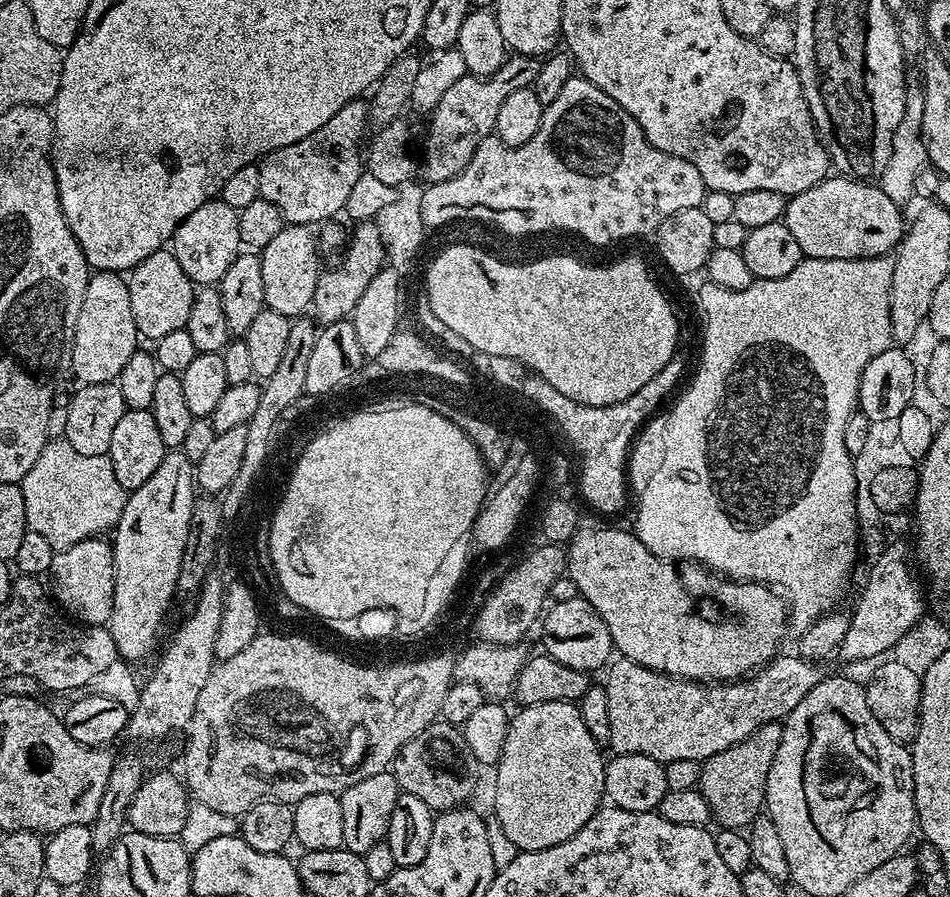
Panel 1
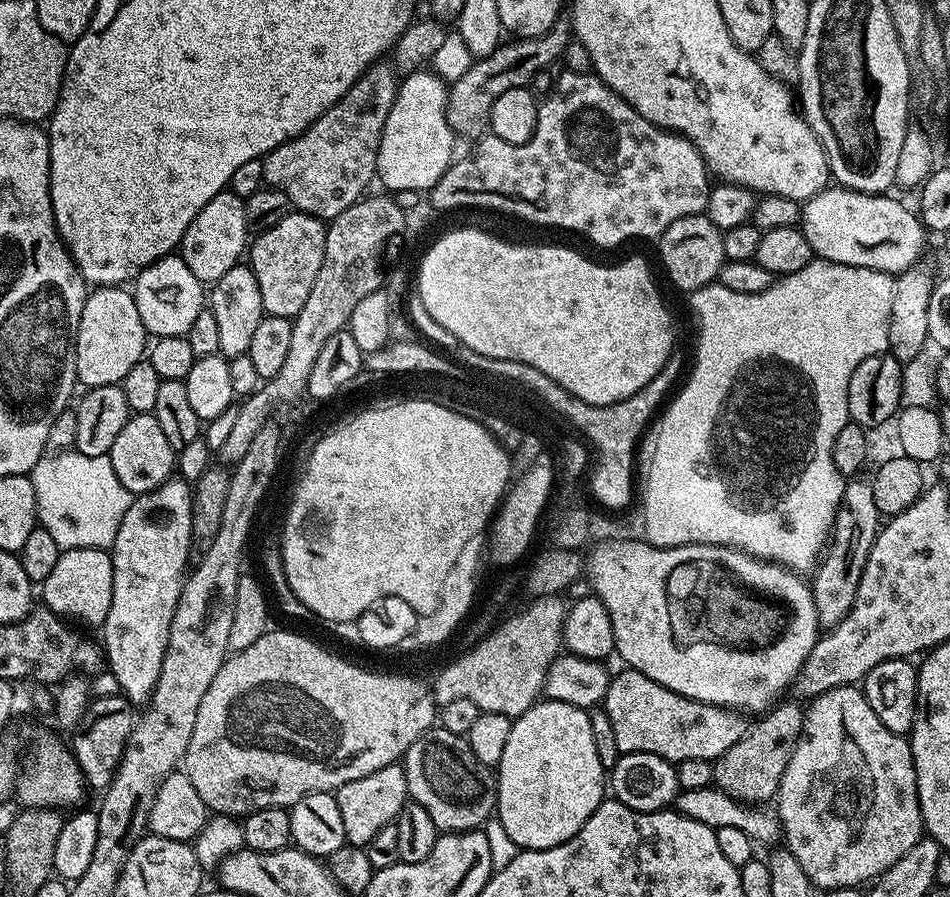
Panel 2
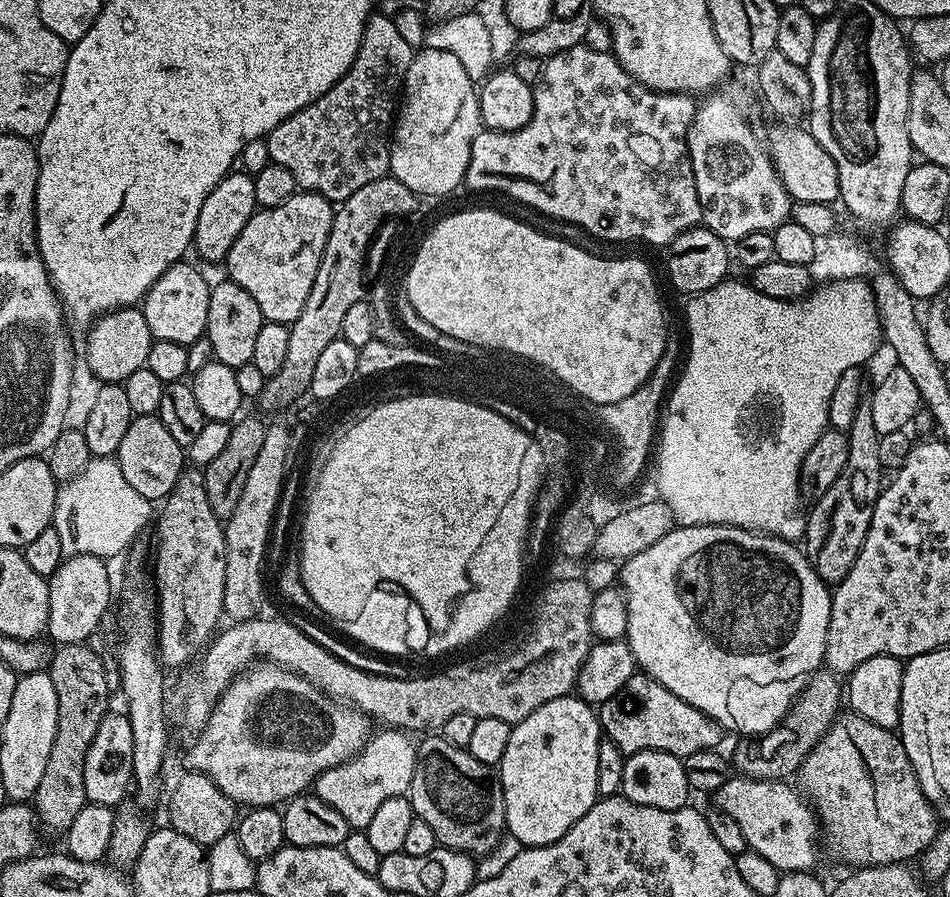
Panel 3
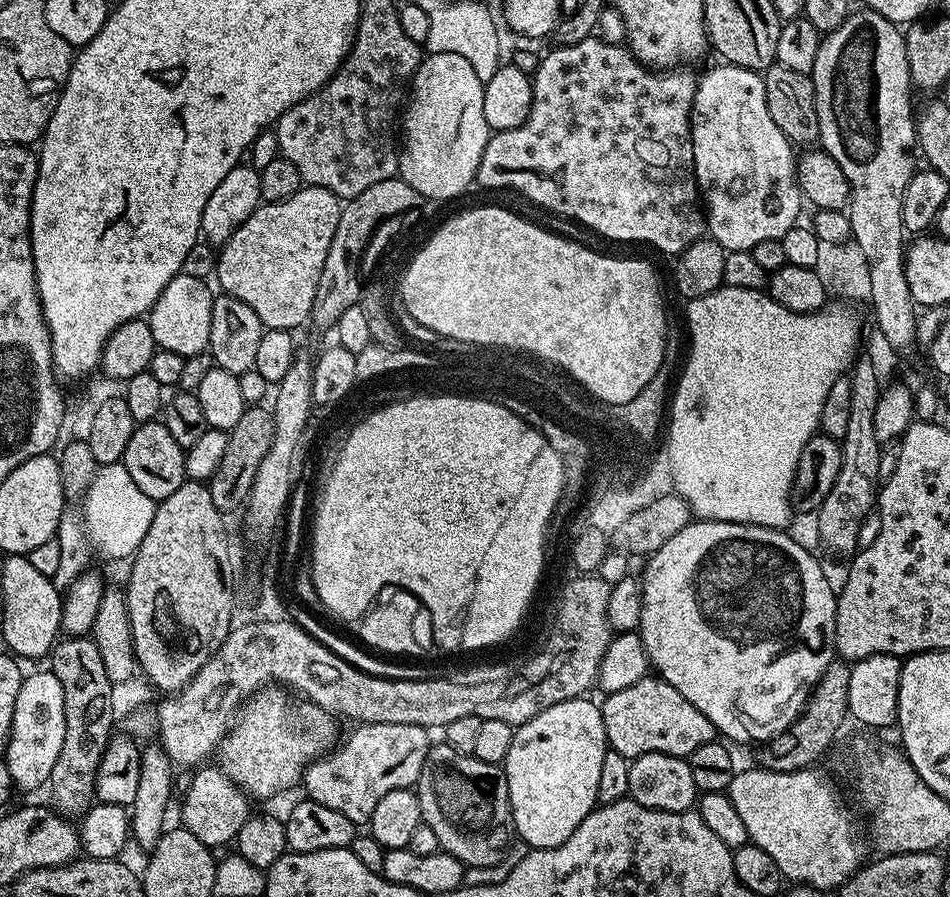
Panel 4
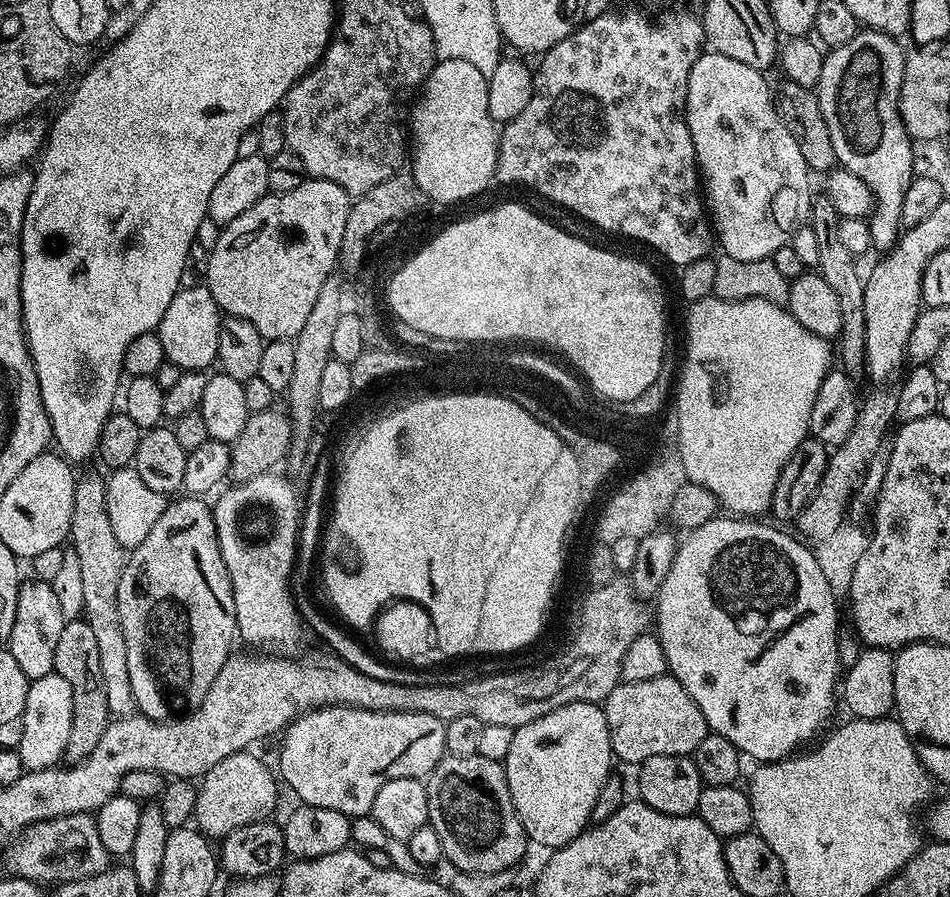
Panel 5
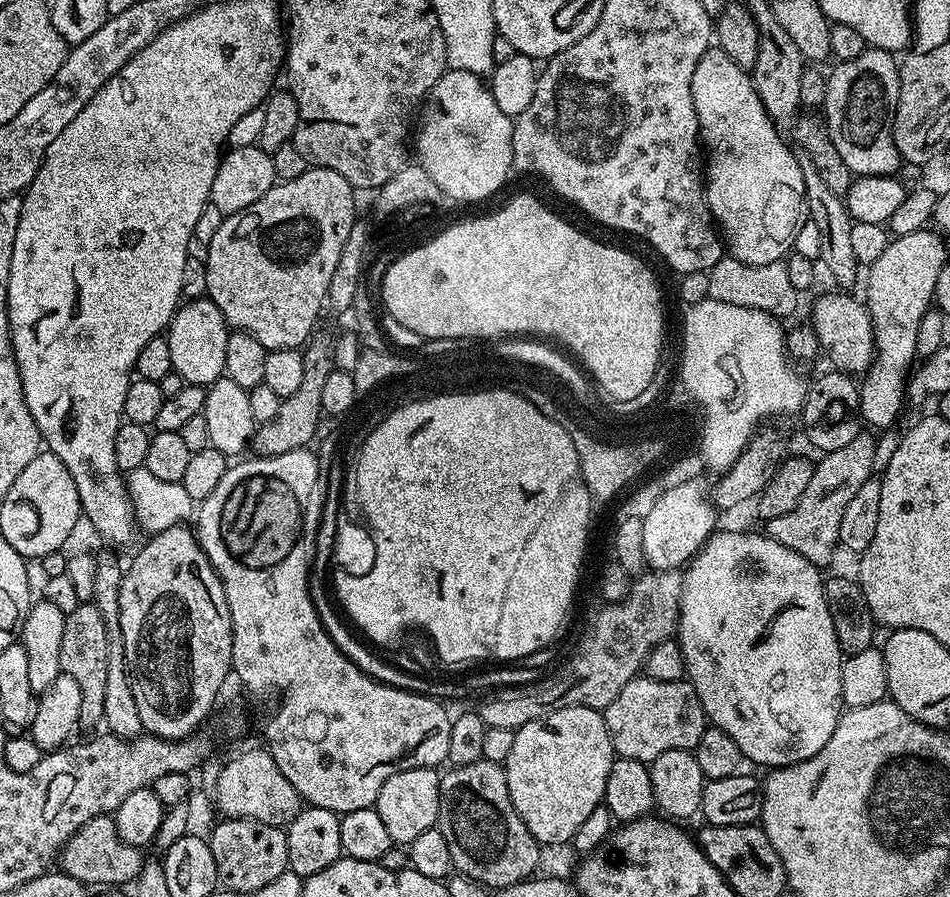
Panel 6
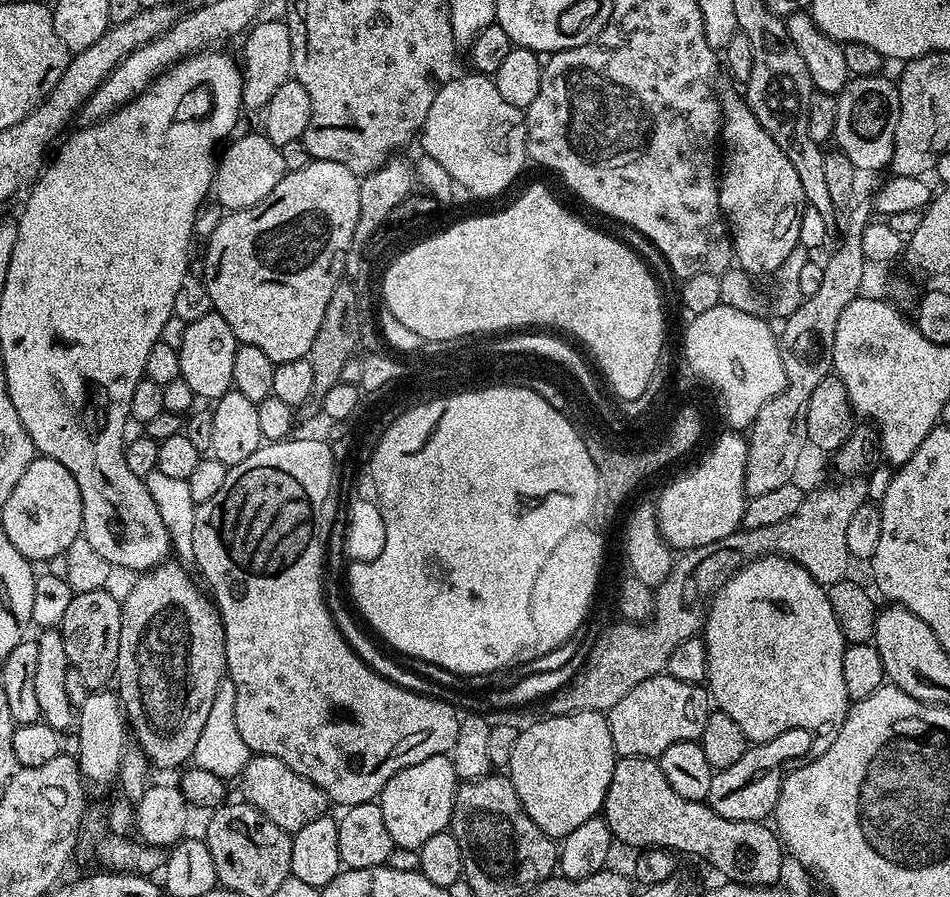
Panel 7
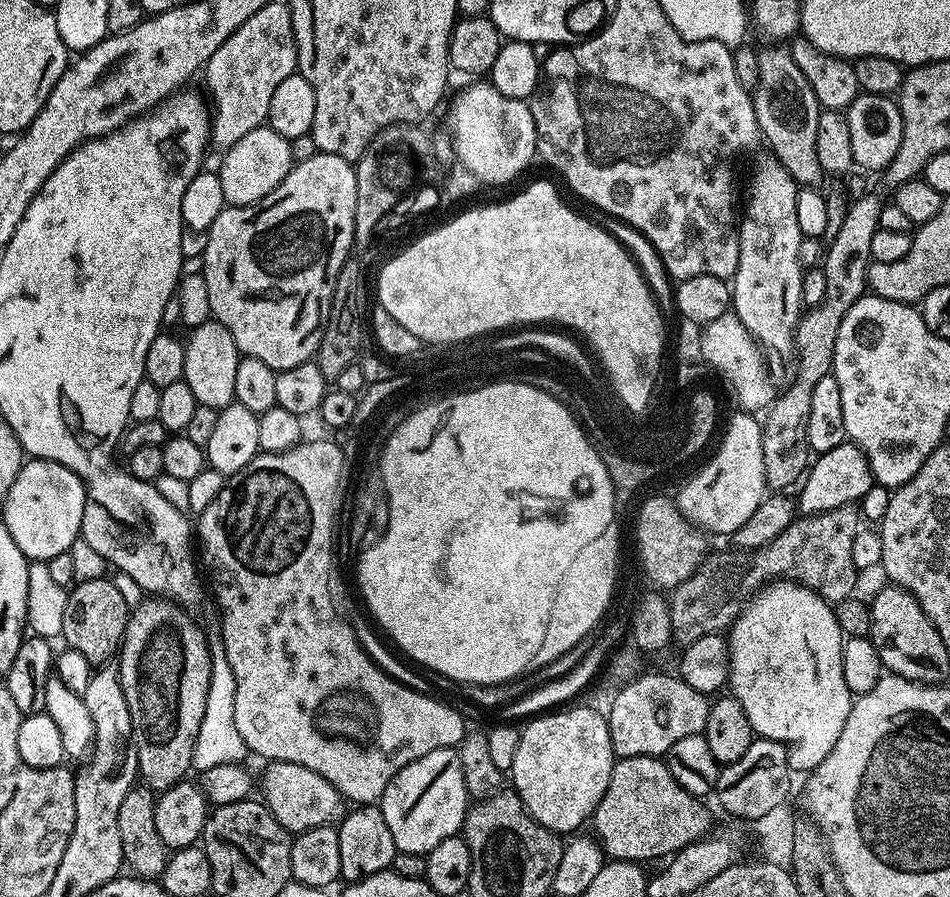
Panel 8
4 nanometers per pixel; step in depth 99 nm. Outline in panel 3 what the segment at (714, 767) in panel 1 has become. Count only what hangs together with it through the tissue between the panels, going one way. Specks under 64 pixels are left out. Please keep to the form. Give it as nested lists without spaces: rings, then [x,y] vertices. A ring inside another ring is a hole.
[[[817,670],[807,677],[792,701],[792,709],[784,715],[777,728],[770,729],[763,736],[739,741],[741,744],[737,746],[736,753],[730,756],[735,771],[751,780],[787,781],[795,777],[810,750],[836,718],[840,704],[842,706],[842,684],[836,680],[839,680],[837,673],[827,670]]]

